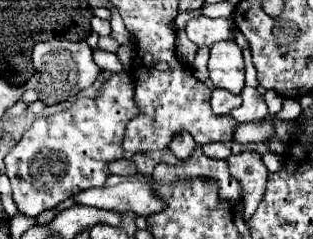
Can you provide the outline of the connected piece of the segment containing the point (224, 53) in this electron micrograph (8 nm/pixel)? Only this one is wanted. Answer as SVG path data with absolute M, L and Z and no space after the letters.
M235 41L213 43L209 57L209 79L215 87L227 89L231 93L241 93L245 87L243 53Z

